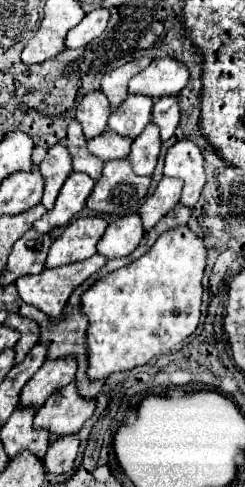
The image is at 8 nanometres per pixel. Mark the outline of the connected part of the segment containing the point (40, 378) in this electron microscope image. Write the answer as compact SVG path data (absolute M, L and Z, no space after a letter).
M64 358L60 362L44 362L42 368L32 376L32 380L22 388L18 406L26 410L40 410L56 390L74 380L74 374L76 362L72 362L72 358Z

